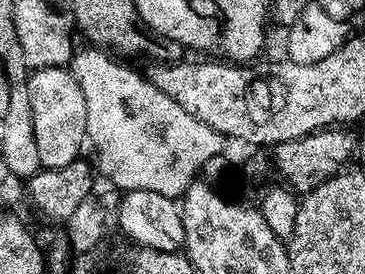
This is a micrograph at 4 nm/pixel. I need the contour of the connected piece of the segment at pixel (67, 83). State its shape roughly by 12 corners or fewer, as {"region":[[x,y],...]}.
{"region":[[68,67],[28,77],[41,168],[81,158],[88,96]]}

